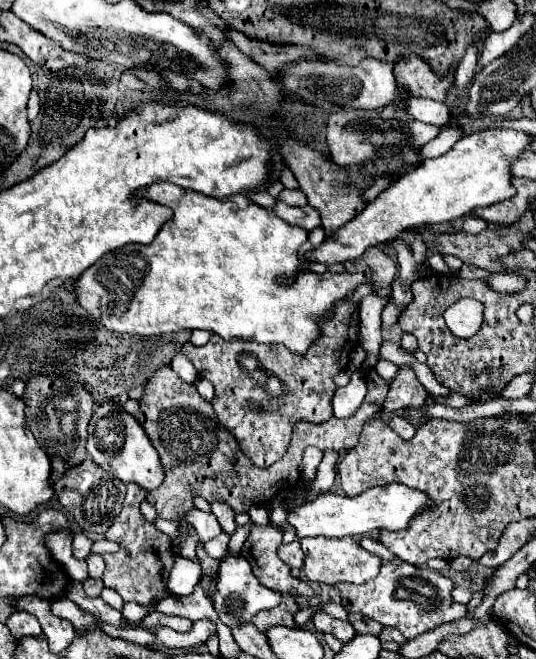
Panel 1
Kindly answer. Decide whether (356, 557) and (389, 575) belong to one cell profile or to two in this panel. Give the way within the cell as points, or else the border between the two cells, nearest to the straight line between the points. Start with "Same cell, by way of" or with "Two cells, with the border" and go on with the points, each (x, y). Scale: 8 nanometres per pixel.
Two cells, with the border (337, 584), (342, 582), (366, 583), (367, 581), (372, 581), (379, 574), (382, 563), (381, 556), (362, 548), (359, 539)

